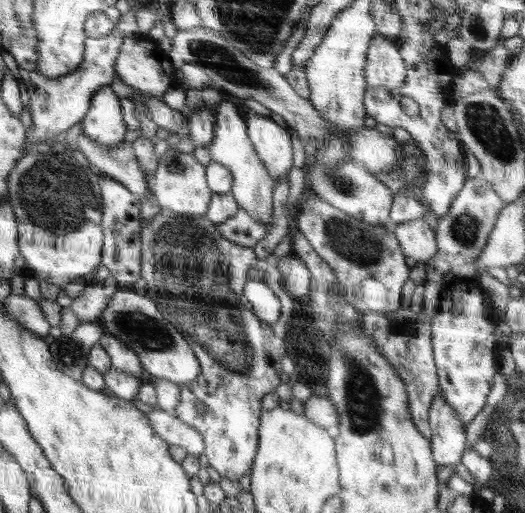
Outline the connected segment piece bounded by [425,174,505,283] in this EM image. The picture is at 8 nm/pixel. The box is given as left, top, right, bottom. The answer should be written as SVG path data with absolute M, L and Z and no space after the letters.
M482 174L467 178L448 212L438 219L438 227L435 230L437 255L425 262L425 281L440 282L446 272L453 273L455 277L462 280L474 281L474 283L479 281L480 275L476 274L475 262L487 245L489 234L495 228L496 219L504 205L505 202Z

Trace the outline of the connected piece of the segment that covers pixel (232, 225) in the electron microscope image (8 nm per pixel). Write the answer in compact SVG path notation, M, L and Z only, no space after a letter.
M239 208L234 215L215 224L218 232L230 242L243 247L254 247L255 244L262 240L268 234L267 226L255 221L245 210Z

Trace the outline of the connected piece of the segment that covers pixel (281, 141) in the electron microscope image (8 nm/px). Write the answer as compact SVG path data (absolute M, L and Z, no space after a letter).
M254 112L245 121L248 139L276 184L293 165L290 133L270 117Z

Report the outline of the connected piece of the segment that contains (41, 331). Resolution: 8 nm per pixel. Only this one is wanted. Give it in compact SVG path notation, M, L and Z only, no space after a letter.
M10 293L5 302L7 313L15 318L29 333L41 339L49 340L50 325L36 299L27 295Z

